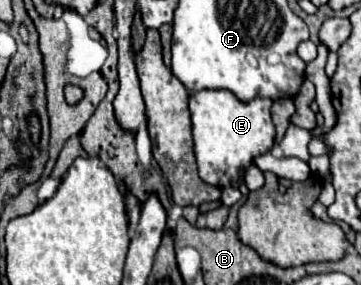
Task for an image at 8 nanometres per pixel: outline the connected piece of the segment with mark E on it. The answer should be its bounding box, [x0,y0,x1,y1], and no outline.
[189,90,275,188]

